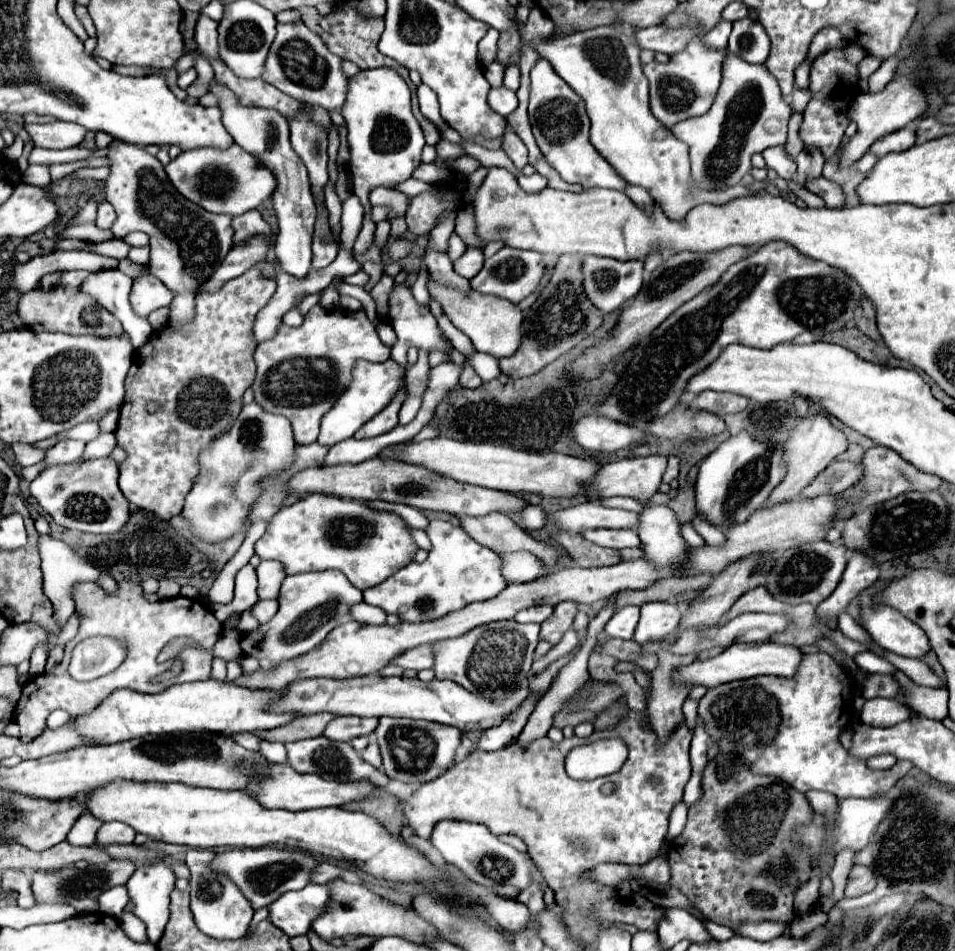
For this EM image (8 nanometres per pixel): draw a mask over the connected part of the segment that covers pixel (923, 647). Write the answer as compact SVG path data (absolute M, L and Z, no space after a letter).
M872 596L860 598L862 624L876 644L904 658L922 658L930 652L930 642L912 620L892 608L872 610Z

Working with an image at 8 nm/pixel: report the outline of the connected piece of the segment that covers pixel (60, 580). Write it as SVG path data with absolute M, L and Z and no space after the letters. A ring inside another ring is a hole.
M48 534L38 536L38 550L40 550L40 558L42 558L42 572L44 572L44 594L50 598L50 602L54 606L54 620L58 622L58 626L62 630L66 626L68 618L74 614L74 606L72 606L72 600L70 600L72 586L80 580L96 582L100 572L86 558L76 554L68 544L64 544L62 540L56 540Z

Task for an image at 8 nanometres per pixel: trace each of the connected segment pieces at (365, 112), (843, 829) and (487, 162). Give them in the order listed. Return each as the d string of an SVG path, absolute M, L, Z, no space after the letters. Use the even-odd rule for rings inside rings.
M374 68L362 70L356 78L348 82L348 98L344 104L344 118L348 122L348 148L350 148L350 168L352 168L352 192L360 198L364 206L364 222L362 230L356 238L354 250L366 252L374 238L376 224L372 222L372 206L368 202L368 194L378 188L394 188L396 184L408 180L412 172L420 166L420 154L424 148L424 134L420 124L412 116L410 110L410 88L392 68ZM388 126L388 130L384 128Z
M892 796L880 798L846 798L840 800L838 810L838 832L836 832L836 852L842 848L862 850L868 838L876 832L876 826L892 806Z
M462 140L460 144L464 146L466 154L474 156L476 160L480 160L482 166L502 166L502 168L506 168L506 170L508 170L510 174L514 174L514 176L520 174L518 168L514 168L512 160L506 156L504 150L486 150L486 148L482 148L482 146L474 144L474 142L464 142L464 140Z

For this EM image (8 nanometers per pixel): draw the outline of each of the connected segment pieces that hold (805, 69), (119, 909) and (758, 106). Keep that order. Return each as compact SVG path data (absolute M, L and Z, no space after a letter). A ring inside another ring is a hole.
M804 58L804 60L800 62L800 66L796 68L796 72L794 72L794 82L796 82L796 88L798 88L798 90L808 88L808 84L810 84L810 68L812 68L810 58Z
M114 886L110 890L106 890L104 894L100 894L98 904L100 904L100 912L110 914L114 918L120 918L124 912L124 906L128 904L128 890L126 886Z
M728 54L722 68L722 82L712 108L696 118L684 120L672 128L672 134L690 146L692 178L702 190L728 188L752 168L750 156L770 146L786 144L788 118L792 110L778 90L778 82L764 70L742 58Z

